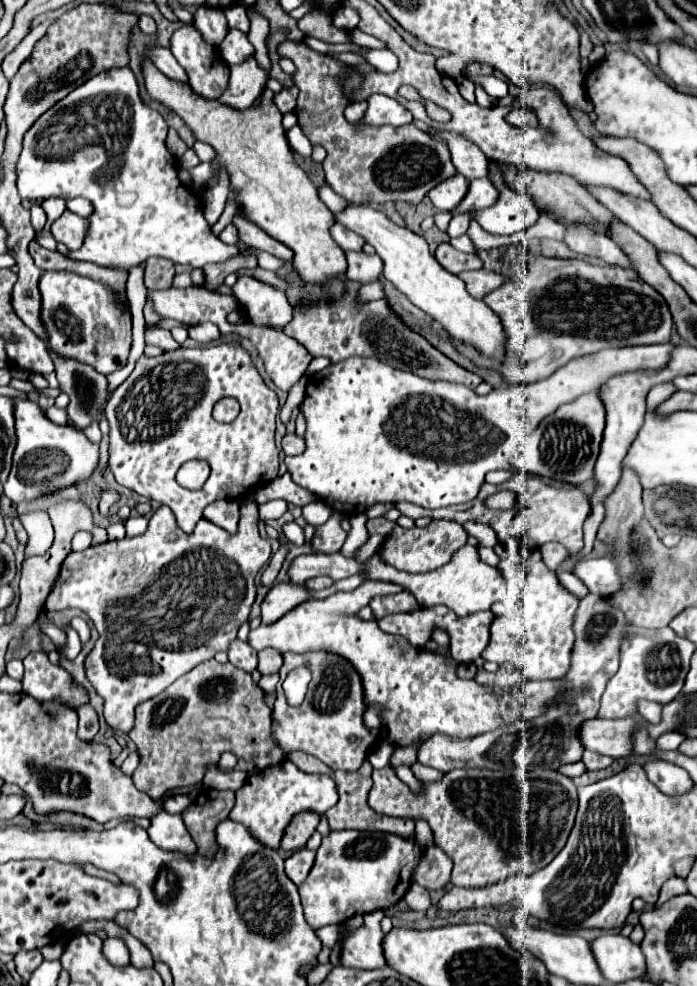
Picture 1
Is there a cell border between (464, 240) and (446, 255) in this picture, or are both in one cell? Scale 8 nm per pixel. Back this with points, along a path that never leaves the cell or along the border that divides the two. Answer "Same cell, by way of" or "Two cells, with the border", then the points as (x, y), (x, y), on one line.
Two cells, with the border (448, 242), (451, 243), (452, 247), (455, 247), (458, 251), (462, 251), (463, 253), (470, 253), (473, 255), (477, 254)

